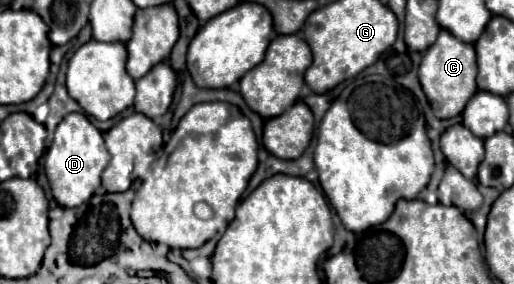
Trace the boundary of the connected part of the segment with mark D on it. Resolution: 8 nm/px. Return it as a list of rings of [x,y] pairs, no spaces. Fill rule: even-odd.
[[[80,112],[64,116],[64,120],[56,128],[54,142],[46,152],[44,164],[44,171],[50,180],[52,196],[56,198],[56,202],[60,206],[74,208],[90,200],[94,190],[100,186],[100,174],[108,162],[110,154],[106,150],[102,132]]]

